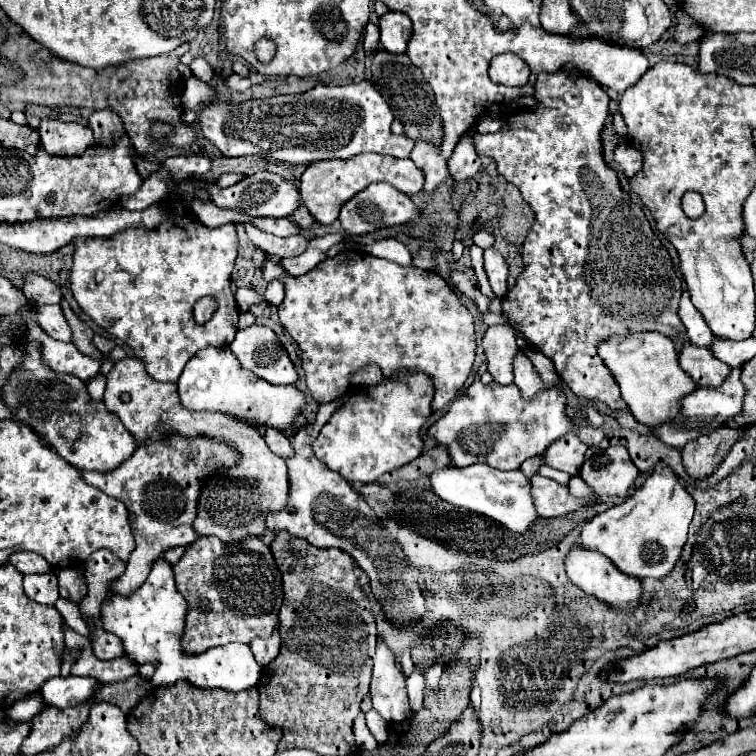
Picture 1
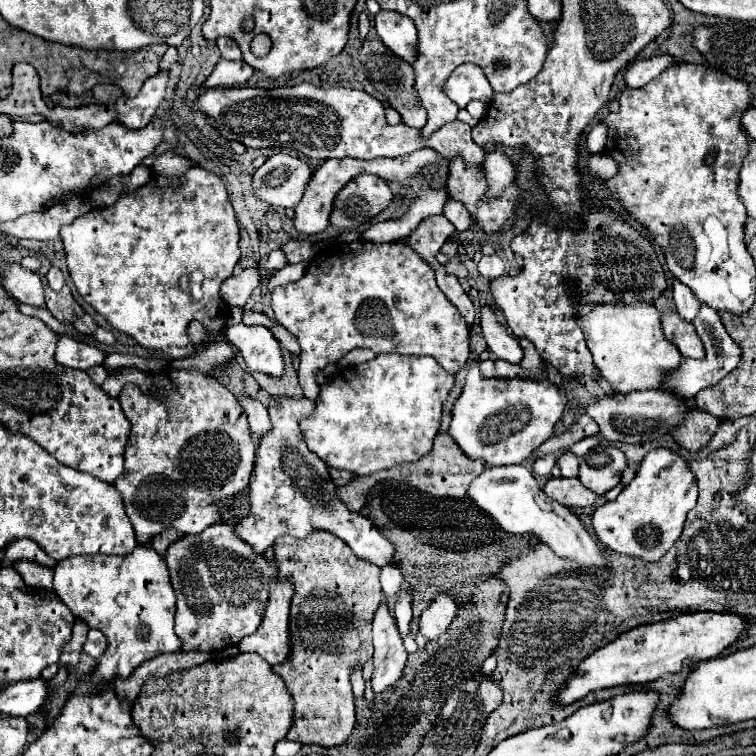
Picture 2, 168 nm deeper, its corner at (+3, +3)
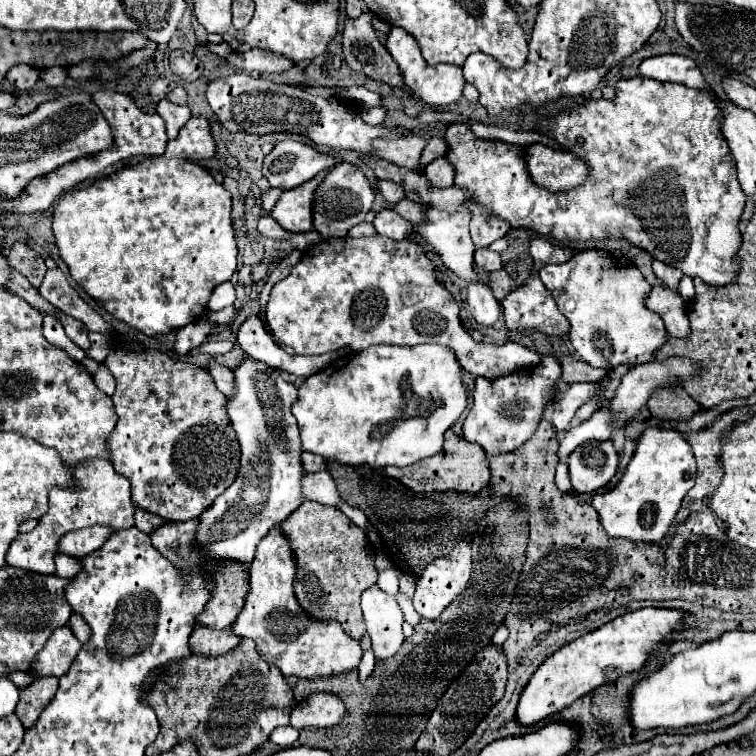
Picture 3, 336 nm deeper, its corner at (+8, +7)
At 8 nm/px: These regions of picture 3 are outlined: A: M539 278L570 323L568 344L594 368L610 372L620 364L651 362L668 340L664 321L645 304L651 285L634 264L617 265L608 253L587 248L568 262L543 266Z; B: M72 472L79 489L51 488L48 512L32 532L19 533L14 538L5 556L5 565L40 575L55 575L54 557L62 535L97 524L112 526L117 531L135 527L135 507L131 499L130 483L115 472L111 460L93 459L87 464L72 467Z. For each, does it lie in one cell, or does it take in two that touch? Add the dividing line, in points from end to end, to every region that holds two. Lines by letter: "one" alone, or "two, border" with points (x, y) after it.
A: one
B: one

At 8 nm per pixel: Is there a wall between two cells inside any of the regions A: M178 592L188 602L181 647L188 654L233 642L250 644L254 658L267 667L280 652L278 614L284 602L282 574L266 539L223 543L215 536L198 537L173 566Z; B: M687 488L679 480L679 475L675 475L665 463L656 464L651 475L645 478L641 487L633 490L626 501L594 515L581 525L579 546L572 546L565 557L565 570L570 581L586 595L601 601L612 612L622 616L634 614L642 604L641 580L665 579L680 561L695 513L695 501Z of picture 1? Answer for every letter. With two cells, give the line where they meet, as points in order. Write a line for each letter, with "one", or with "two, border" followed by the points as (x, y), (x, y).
A: two, border (276, 630), (266, 637), (255, 637), (250, 643)
B: two, border (578, 546), (597, 550), (625, 574), (641, 579)

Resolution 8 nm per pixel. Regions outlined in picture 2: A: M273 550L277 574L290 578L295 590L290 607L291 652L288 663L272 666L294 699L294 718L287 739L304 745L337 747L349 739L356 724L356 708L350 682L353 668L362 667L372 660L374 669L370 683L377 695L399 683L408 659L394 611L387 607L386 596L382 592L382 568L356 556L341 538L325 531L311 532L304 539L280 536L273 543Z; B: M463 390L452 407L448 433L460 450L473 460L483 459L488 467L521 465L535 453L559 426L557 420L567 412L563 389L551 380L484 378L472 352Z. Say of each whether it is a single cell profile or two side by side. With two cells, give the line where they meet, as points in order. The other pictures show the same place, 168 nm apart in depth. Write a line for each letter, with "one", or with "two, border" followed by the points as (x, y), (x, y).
A: two, border (384, 599), (376, 607), (371, 620), (372, 659)
B: one

